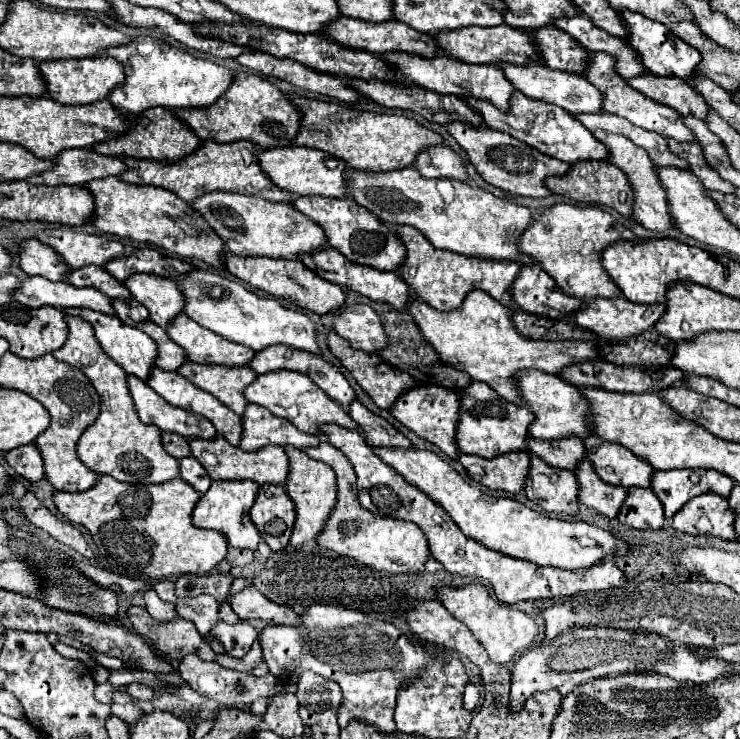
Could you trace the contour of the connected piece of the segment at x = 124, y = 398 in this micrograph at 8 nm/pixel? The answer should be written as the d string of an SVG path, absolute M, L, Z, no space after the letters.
M70 315L70 317L66 317L66 323L68 323L70 335L68 335L64 347L54 351L52 355L56 359L80 369L82 373L86 373L86 377L92 381L92 385L96 387L96 391L102 399L100 417L82 433L80 441L78 441L80 461L86 467L90 467L92 471L96 471L98 475L110 475L124 483L152 485L152 483L164 483L174 477L180 477L180 465L178 465L178 461L172 459L172 455L168 455L164 451L158 427L144 425L138 419L138 413L134 411L134 401L130 399L130 391L126 387L128 375L126 375L126 371L122 371L122 367L118 367L114 363L114 359L110 359L102 351L98 339L94 335L94 327L90 327L90 321Z

